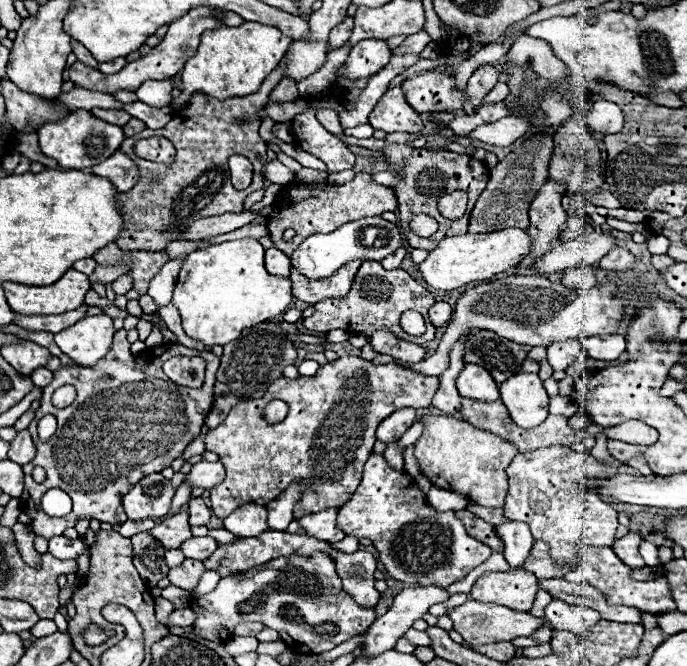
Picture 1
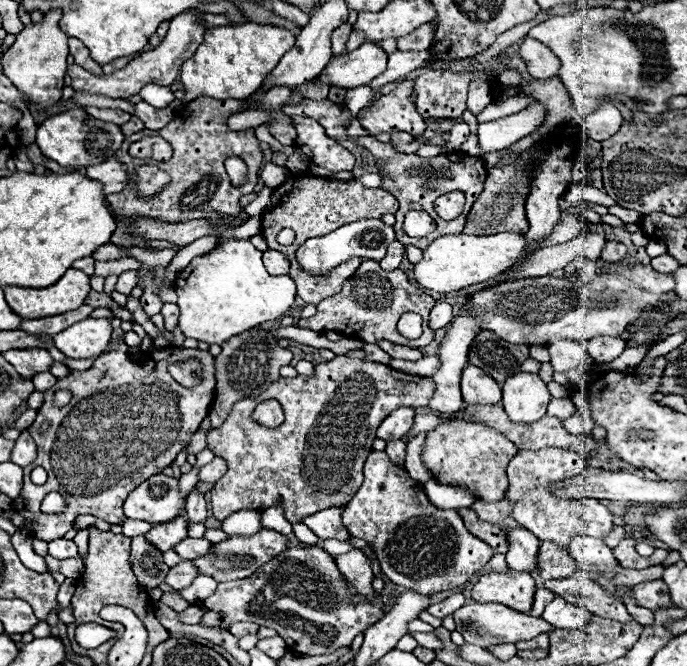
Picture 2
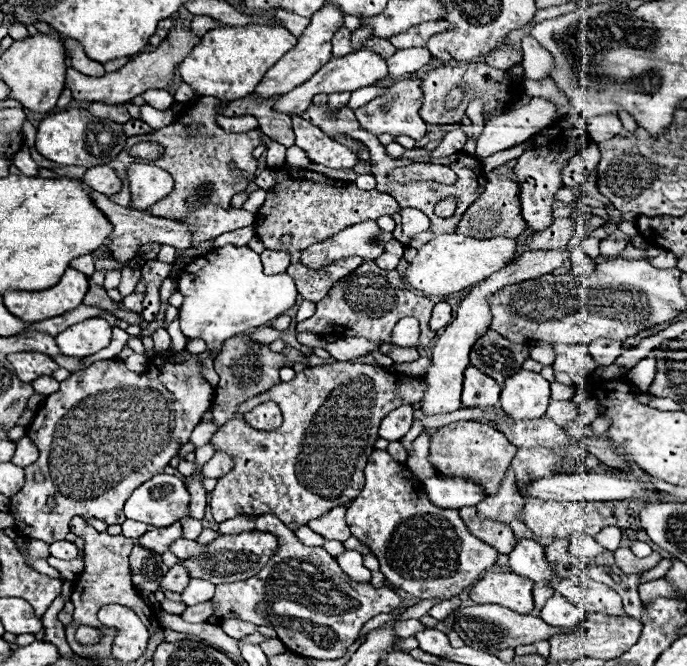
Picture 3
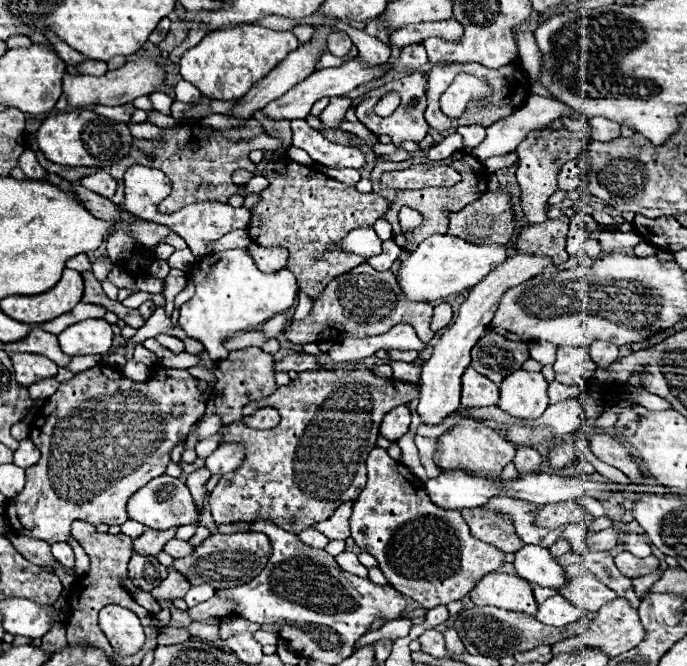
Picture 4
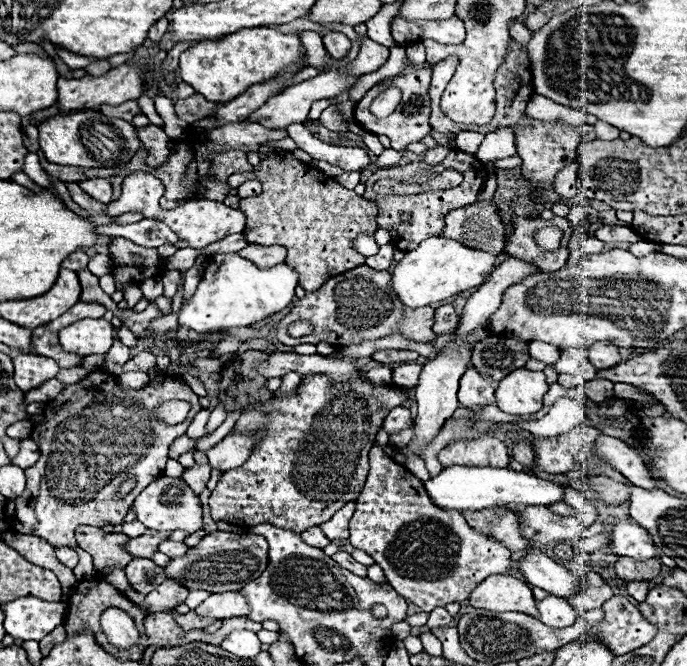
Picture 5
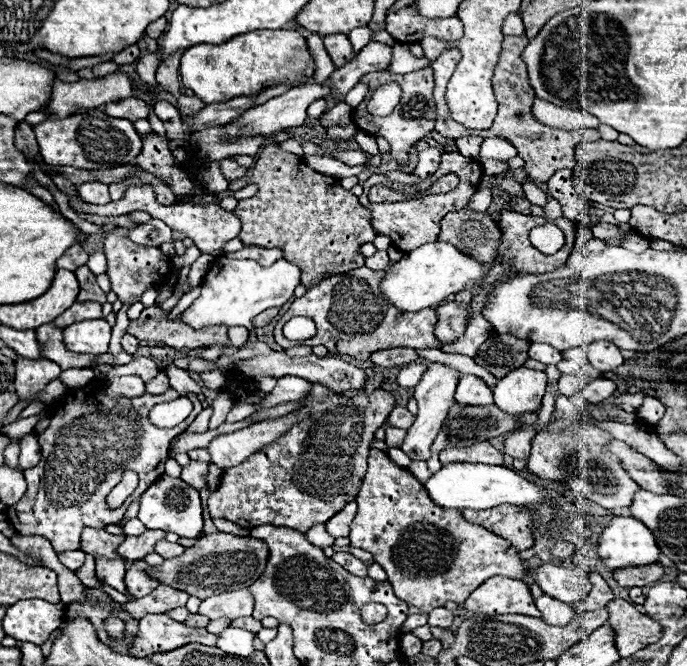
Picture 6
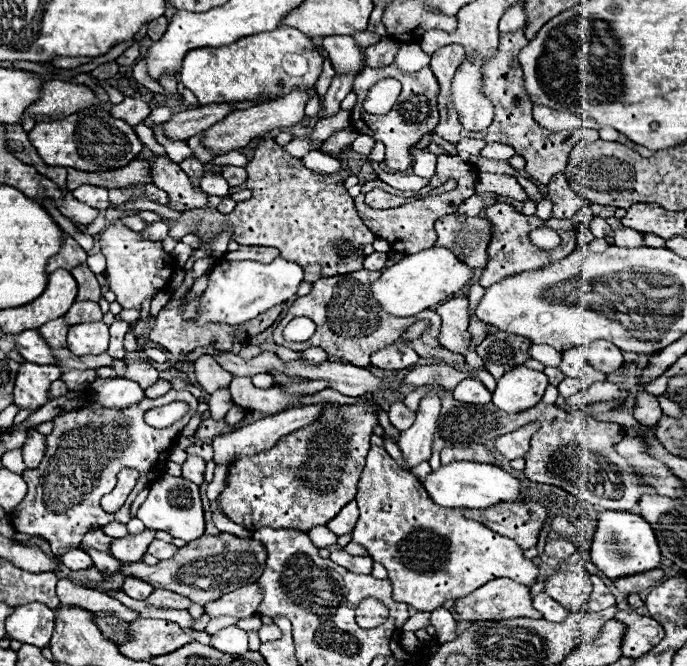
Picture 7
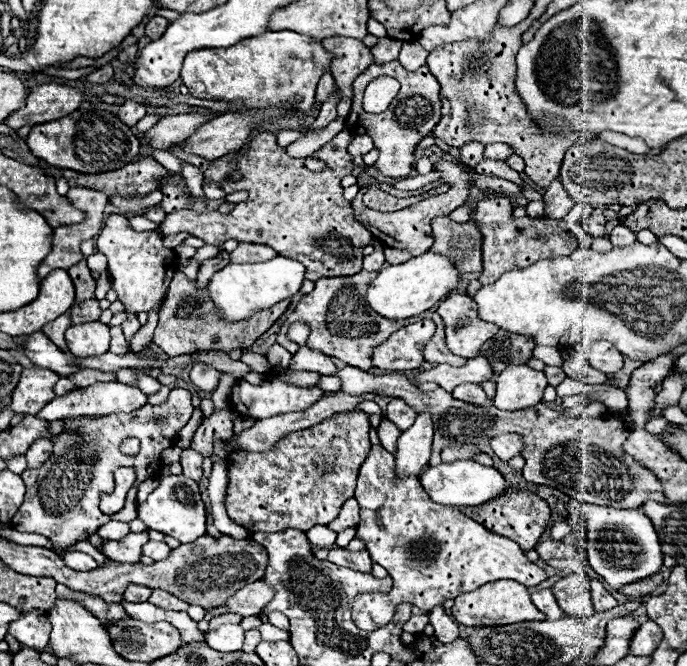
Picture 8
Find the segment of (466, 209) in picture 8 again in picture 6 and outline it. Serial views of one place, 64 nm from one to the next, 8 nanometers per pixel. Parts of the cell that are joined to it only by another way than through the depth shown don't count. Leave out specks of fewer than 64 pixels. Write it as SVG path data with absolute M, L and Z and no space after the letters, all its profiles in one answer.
M489 188L478 190L470 199L466 208L475 212L485 212L492 200L492 191Z

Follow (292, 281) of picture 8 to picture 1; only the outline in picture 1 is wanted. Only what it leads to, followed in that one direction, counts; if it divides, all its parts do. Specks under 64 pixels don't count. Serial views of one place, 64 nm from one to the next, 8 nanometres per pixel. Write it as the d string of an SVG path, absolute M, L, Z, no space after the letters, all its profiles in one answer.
M254 238L230 240L188 254L178 278L172 304L180 310L184 332L206 346L224 346L244 328L284 314L294 298L290 278L266 272L264 248Z

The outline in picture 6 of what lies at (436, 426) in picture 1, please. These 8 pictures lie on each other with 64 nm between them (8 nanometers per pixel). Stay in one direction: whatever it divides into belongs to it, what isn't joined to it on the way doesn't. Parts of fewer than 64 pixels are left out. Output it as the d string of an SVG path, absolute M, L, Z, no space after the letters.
M480 442L466 448L446 448L440 452L440 462L478 462L478 464L502 464L502 452L488 442Z

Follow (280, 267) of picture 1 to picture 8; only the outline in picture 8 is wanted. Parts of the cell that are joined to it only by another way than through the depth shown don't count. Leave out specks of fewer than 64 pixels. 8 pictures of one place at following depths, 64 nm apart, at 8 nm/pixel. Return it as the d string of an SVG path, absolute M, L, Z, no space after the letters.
M240 242L238 248L234 252L230 252L230 262L234 262L234 264L252 264L252 262L272 260L274 256L278 256L278 254L272 248L264 246L264 244Z

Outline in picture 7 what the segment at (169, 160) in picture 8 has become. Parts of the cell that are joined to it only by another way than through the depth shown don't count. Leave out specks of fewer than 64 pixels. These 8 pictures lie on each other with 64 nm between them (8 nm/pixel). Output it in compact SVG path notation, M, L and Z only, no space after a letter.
M138 124L138 126L134 126L134 132L138 134L140 142L142 142L146 148L150 148L150 150L152 150L156 156L166 156L166 150L164 150L164 146L160 146L160 144L156 142L156 138L154 138L154 132L152 132L150 128L146 128L146 126Z

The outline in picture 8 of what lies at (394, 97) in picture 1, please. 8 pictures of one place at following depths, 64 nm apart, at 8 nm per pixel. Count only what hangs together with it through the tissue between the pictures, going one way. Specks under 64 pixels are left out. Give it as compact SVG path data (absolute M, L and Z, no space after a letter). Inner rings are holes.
M398 60L386 62L386 64L372 64L372 66L368 66L366 72L362 72L354 80L354 98L352 98L352 110L346 116L346 130L358 134L358 128L364 128L366 136L370 136L374 140L374 146L378 148L378 160L376 160L374 168L382 176L406 178L410 174L412 164L414 164L416 146L440 122L440 96L438 96L438 92L440 92L440 86L438 86L436 78L430 74L428 66L420 66L418 70L408 72L400 66ZM378 76L396 78L400 82L400 92L396 94L396 98L392 100L388 110L384 110L382 114L368 114L362 110L362 94L364 94L366 84Z

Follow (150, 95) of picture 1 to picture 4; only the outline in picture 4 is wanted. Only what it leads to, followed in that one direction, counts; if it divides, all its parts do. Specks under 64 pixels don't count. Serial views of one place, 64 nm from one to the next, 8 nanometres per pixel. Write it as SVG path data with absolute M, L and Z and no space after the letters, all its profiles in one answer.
M154 92L154 94L150 94L150 100L152 100L152 106L154 106L154 110L158 110L160 114L170 114L170 106L172 106L172 98L170 96L166 96L166 94L162 94L162 92Z

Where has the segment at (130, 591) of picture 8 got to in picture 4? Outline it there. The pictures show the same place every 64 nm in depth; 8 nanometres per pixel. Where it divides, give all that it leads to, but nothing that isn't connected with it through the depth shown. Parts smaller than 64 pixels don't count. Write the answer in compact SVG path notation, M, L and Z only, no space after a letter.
M134 554L128 564L128 578L136 588L150 592L168 576L168 568L162 566L154 556Z

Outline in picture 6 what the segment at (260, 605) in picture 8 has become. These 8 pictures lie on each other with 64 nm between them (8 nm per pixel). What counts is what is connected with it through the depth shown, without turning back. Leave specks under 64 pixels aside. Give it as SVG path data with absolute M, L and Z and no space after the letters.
M248 588L234 590L234 592L222 592L218 596L210 596L202 600L200 604L200 614L208 616L210 620L216 618L242 618L250 616L254 610L254 596L250 594Z

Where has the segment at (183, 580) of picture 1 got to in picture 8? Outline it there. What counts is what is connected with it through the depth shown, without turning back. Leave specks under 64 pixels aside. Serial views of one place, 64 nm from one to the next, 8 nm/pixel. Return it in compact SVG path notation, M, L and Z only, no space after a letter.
M154 590L152 596L150 596L150 604L158 606L158 608L164 608L164 610L176 610L176 612L184 612L188 608L186 602L178 600L176 596L172 596L164 590Z

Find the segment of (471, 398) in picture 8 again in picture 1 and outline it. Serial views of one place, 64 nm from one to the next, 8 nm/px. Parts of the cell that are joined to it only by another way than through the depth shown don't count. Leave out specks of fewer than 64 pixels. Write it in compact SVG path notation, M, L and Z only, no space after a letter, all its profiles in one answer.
M466 364L456 380L458 392L464 398L480 400L480 402L496 402L500 400L498 384L494 384L494 378L476 364Z

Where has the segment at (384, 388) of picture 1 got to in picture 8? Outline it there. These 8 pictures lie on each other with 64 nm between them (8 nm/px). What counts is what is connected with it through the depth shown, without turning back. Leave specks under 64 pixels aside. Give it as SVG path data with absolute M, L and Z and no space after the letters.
M342 412L312 428L286 434L264 454L232 452L226 458L228 516L248 532L286 528L308 532L316 524L330 524L342 504L354 496L358 468L370 450L368 430L364 412Z

